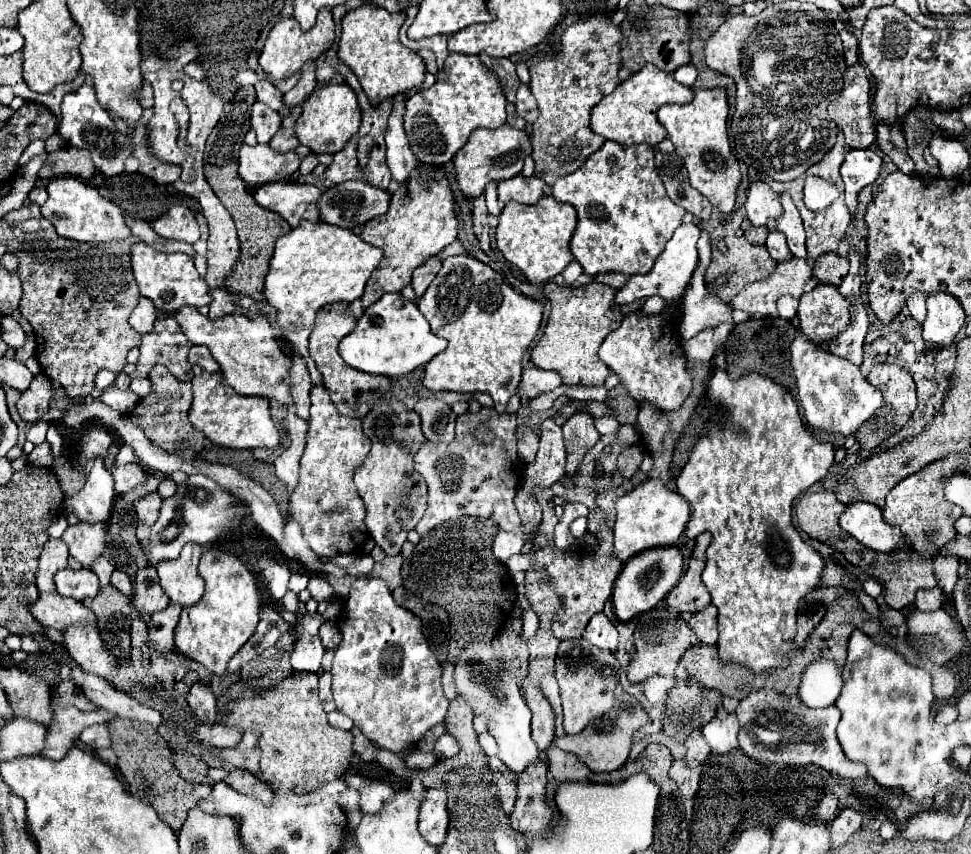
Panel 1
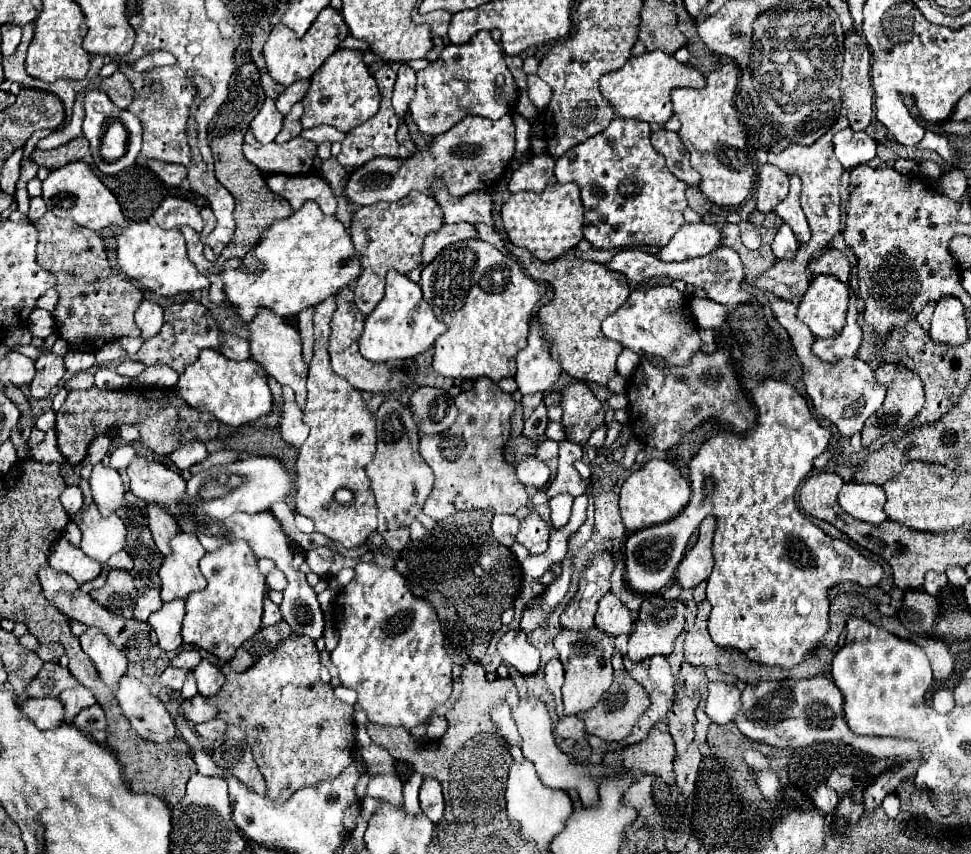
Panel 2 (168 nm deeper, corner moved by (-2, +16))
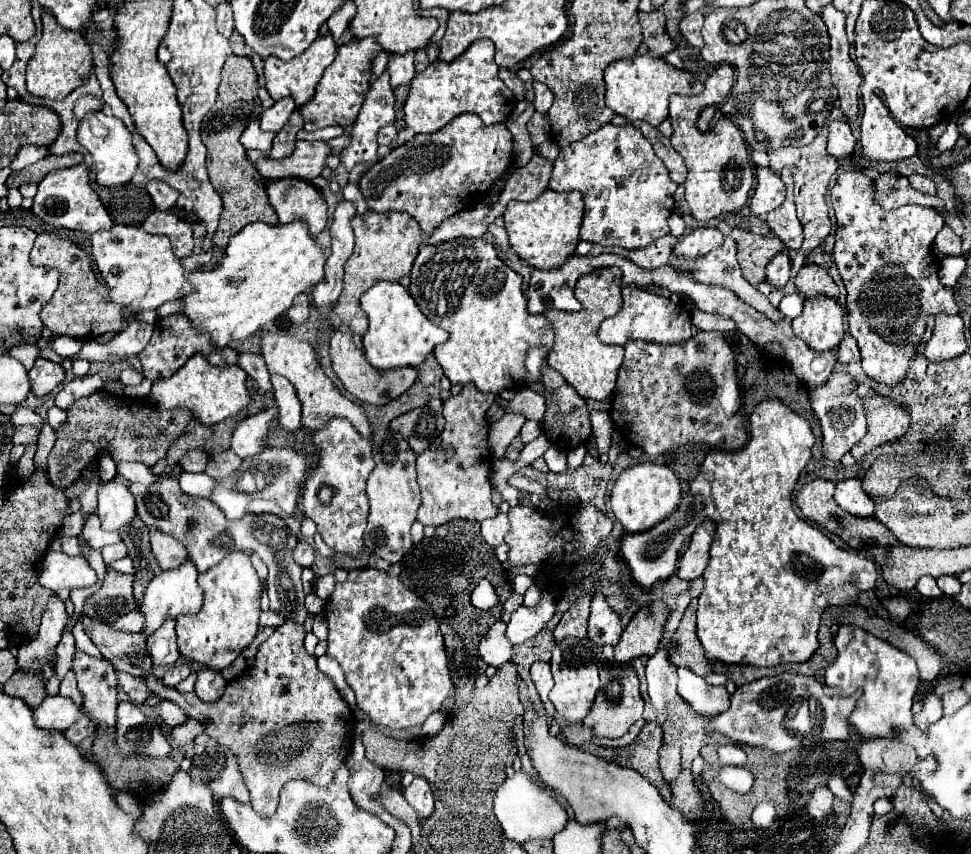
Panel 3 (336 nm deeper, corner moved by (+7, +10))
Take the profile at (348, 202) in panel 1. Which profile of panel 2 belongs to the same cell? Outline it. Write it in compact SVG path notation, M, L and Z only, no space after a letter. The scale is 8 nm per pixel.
M505 114L499 120L465 116L457 126L447 134L433 140L429 150L417 150L413 158L373 158L361 168L353 170L347 186L345 198L357 206L369 206L375 202L393 202L405 198L411 190L431 192L433 178L443 178L449 194L465 196L475 190L487 190L495 184L501 172L513 158L515 150L515 122L511 114Z

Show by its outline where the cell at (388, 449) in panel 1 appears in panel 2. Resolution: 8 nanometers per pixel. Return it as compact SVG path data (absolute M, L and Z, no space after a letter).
M389 398L379 406L375 422L377 452L373 460L365 466L365 472L371 480L371 488L377 500L377 532L385 538L385 544L389 548L401 550L409 542L409 524L415 520L415 514L423 508L423 502L427 500L433 488L433 472L417 450L419 432L411 406L405 406L399 400Z

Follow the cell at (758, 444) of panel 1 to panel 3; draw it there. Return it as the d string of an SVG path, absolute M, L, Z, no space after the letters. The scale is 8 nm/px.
M764 400L750 416L750 442L736 452L712 450L698 476L690 482L690 492L678 510L648 532L626 534L622 538L622 556L632 570L632 578L650 588L656 580L668 578L668 566L676 562L686 536L692 534L692 522L710 518L716 522L716 536L710 548L710 562L703 573L704 590L698 598L698 638L706 658L726 664L778 666L782 662L806 662L818 648L818 624L826 606L856 604L860 592L874 588L876 566L858 552L842 550L816 526L800 520L792 510L792 490L800 470L812 458L814 436L802 416L788 412L780 400Z

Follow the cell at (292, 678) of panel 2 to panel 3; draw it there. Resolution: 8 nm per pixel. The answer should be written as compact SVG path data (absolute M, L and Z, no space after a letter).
M88 616L82 620L98 650L116 670L142 678L160 700L178 704L190 718L204 724L210 738L234 750L252 796L252 808L262 816L272 816L276 812L280 788L288 780L308 780L316 786L328 786L352 752L352 710L344 698L340 702L332 678L318 670L316 656L304 650L306 630L298 622L284 622L276 628L258 648L254 666L232 680L220 700L202 702L194 692L178 692L154 676L146 638L140 632L120 632Z

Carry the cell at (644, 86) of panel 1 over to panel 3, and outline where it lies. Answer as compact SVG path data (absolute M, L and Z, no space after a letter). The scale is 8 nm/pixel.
M650 54L620 58L612 62L604 70L604 82L608 108L612 108L616 114L626 116L628 122L644 120L652 126L658 126L668 118L668 98L672 94L700 94L704 90L704 84L698 82L690 72L678 70L666 64L662 58L652 58Z

